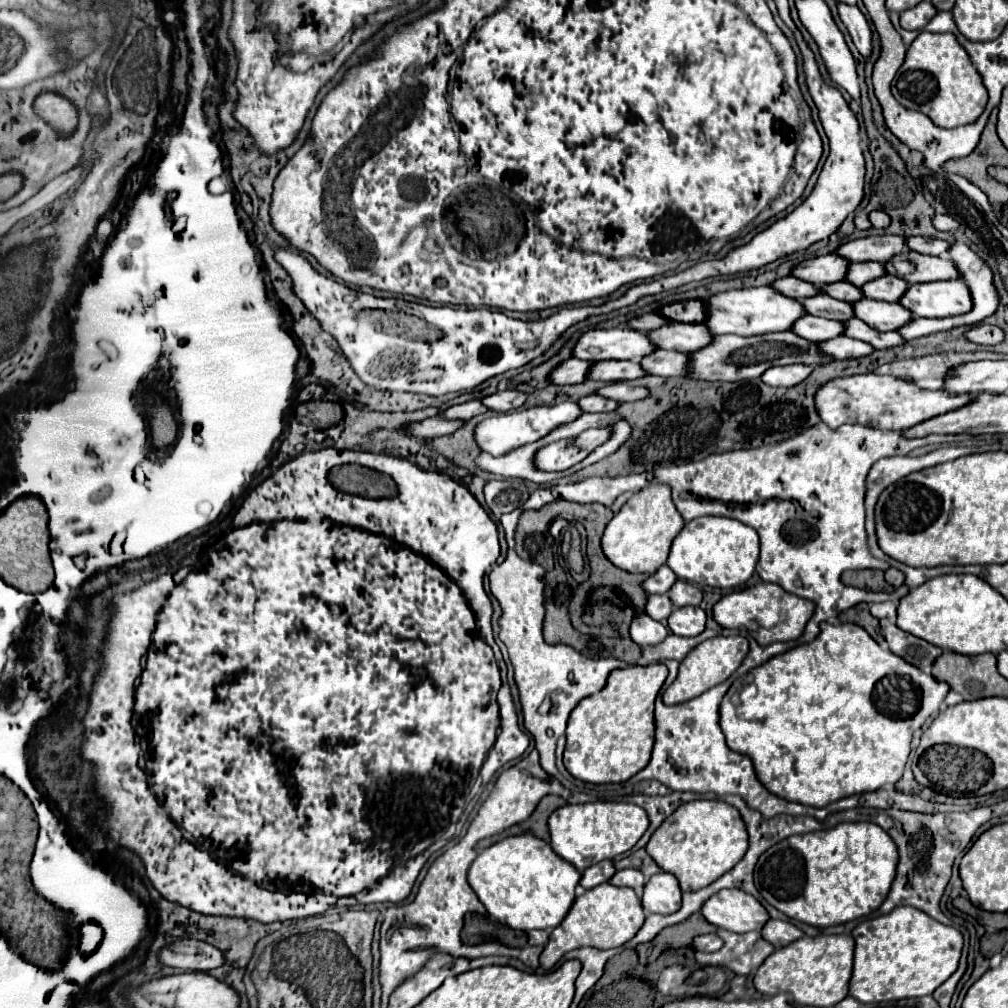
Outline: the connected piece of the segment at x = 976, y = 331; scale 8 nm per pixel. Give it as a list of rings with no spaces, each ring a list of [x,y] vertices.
[[[979,324],[967,332],[967,338],[975,344],[993,344],[995,346],[995,344],[1001,344],[1005,340],[1005,332],[997,326]]]

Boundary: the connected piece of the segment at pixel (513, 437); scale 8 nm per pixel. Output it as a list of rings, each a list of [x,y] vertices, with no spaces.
[[[561,402],[555,406],[535,406],[535,408],[521,408],[515,412],[505,412],[505,414],[497,414],[491,416],[487,420],[483,420],[477,430],[475,430],[475,440],[479,444],[479,448],[483,452],[489,452],[493,456],[505,456],[525,444],[531,444],[535,440],[541,440],[543,436],[547,436],[549,432],[553,432],[555,428],[569,424],[573,420],[577,420],[579,416],[583,416],[583,410],[577,402]]]

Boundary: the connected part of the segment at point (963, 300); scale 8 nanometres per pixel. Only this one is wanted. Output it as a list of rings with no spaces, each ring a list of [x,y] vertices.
[[[939,280],[927,284],[911,284],[901,304],[923,318],[947,318],[967,314],[973,308],[971,292],[963,280]]]

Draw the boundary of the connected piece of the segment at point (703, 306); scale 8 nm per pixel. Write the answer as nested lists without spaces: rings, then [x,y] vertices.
[[[687,300],[665,306],[659,314],[675,322],[705,322],[707,320],[707,302],[705,300]]]

